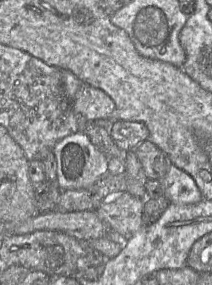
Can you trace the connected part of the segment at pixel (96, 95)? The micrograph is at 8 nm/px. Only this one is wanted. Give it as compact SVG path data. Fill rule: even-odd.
M83 84L75 94L72 107L79 118L93 122L97 119L111 119L115 104L101 89Z

